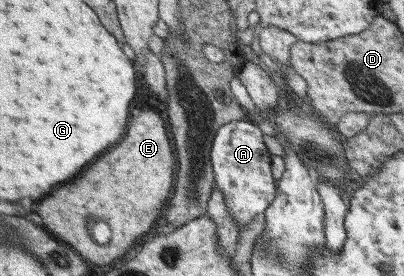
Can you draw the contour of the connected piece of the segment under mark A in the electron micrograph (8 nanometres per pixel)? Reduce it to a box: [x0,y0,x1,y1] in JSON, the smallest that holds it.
[212,119,277,226]

